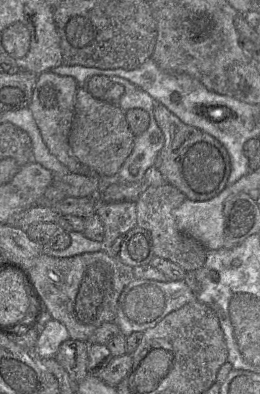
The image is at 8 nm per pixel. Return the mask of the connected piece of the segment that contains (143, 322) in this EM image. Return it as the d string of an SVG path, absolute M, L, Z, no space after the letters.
M135 279L120 294L115 323L124 337L134 332L144 332L154 327L169 313L197 300L196 293L184 280L160 282L155 280Z

